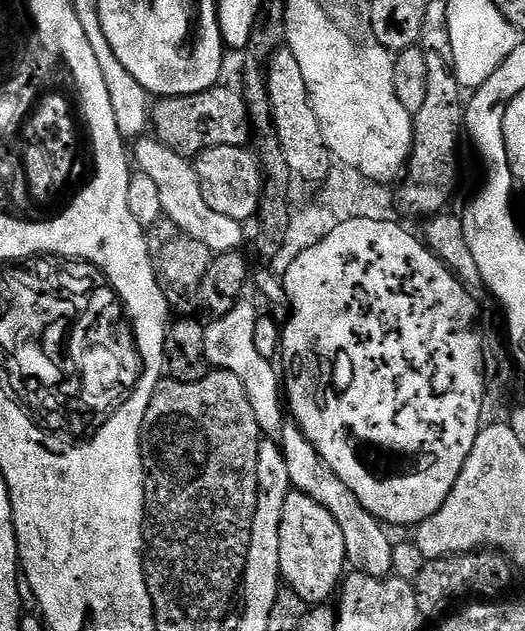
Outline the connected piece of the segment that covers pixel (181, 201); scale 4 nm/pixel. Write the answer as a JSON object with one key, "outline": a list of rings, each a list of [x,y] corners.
{"outline":[[[144,136],[135,141],[132,146],[132,158],[137,169],[156,184],[160,191],[162,213],[168,221],[176,224],[176,228],[188,232],[192,240],[200,240],[200,244],[204,244],[204,248],[208,248],[214,256],[243,249],[243,223],[228,216],[220,216],[220,212],[212,212],[212,208],[208,208],[208,203],[204,201],[204,192],[200,192],[200,180],[196,176],[191,159],[177,154],[154,136]]]}

